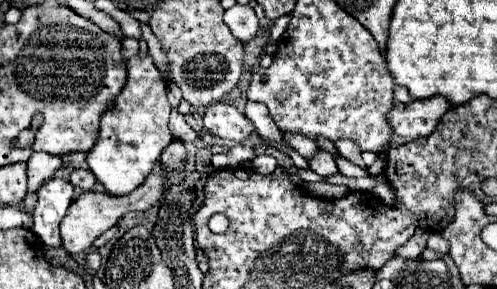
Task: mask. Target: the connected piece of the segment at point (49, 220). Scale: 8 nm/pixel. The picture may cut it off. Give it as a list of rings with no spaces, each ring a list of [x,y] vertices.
[[[51,178],[37,190],[37,206],[33,212],[33,232],[45,246],[59,248],[59,220],[73,202],[73,186],[63,178]]]

